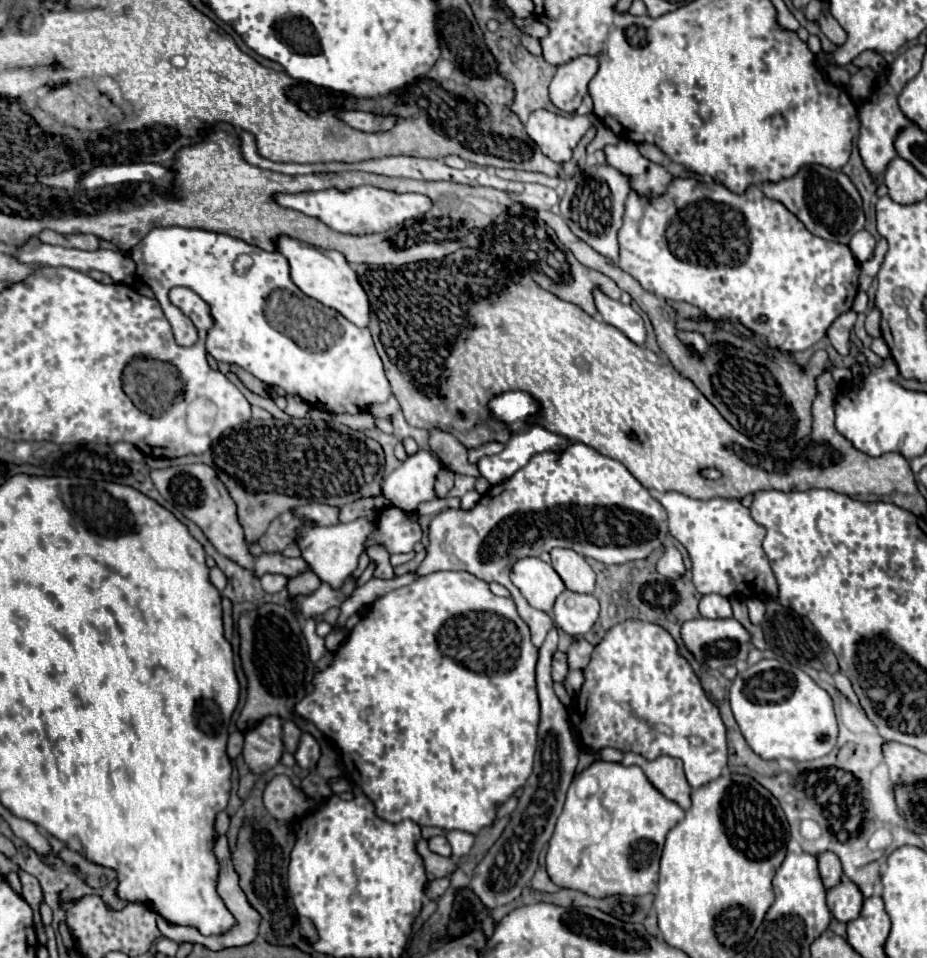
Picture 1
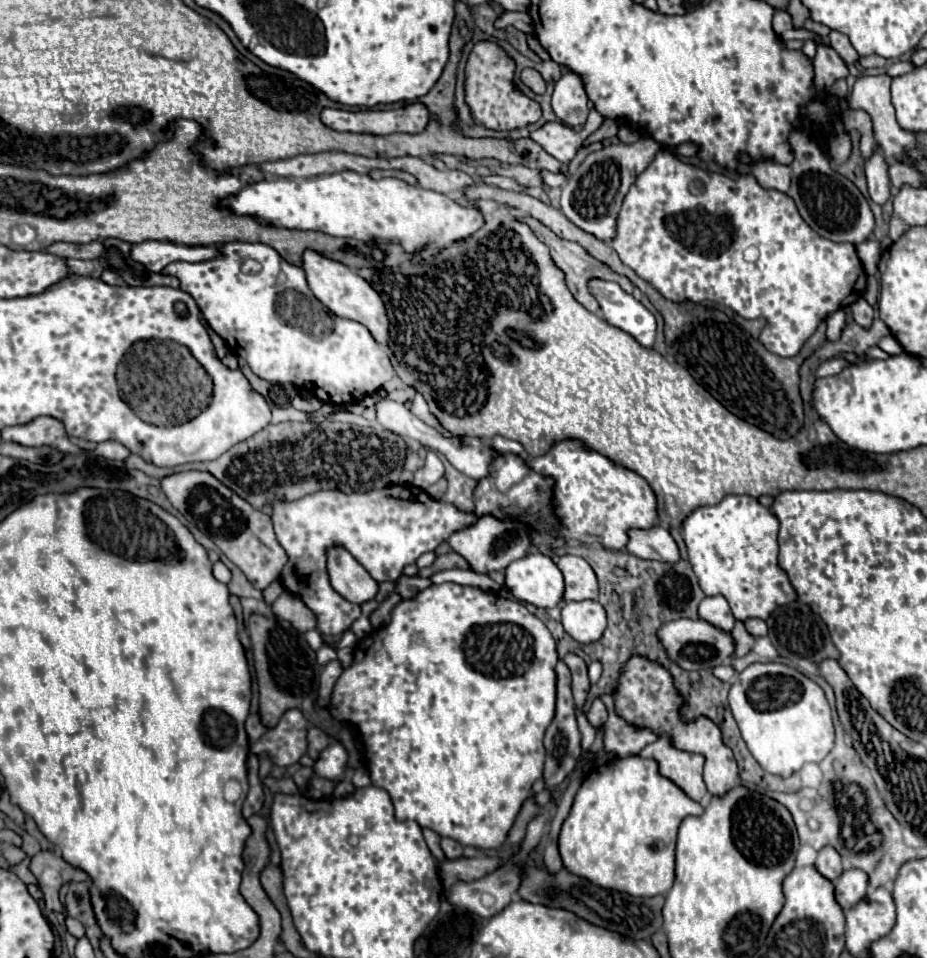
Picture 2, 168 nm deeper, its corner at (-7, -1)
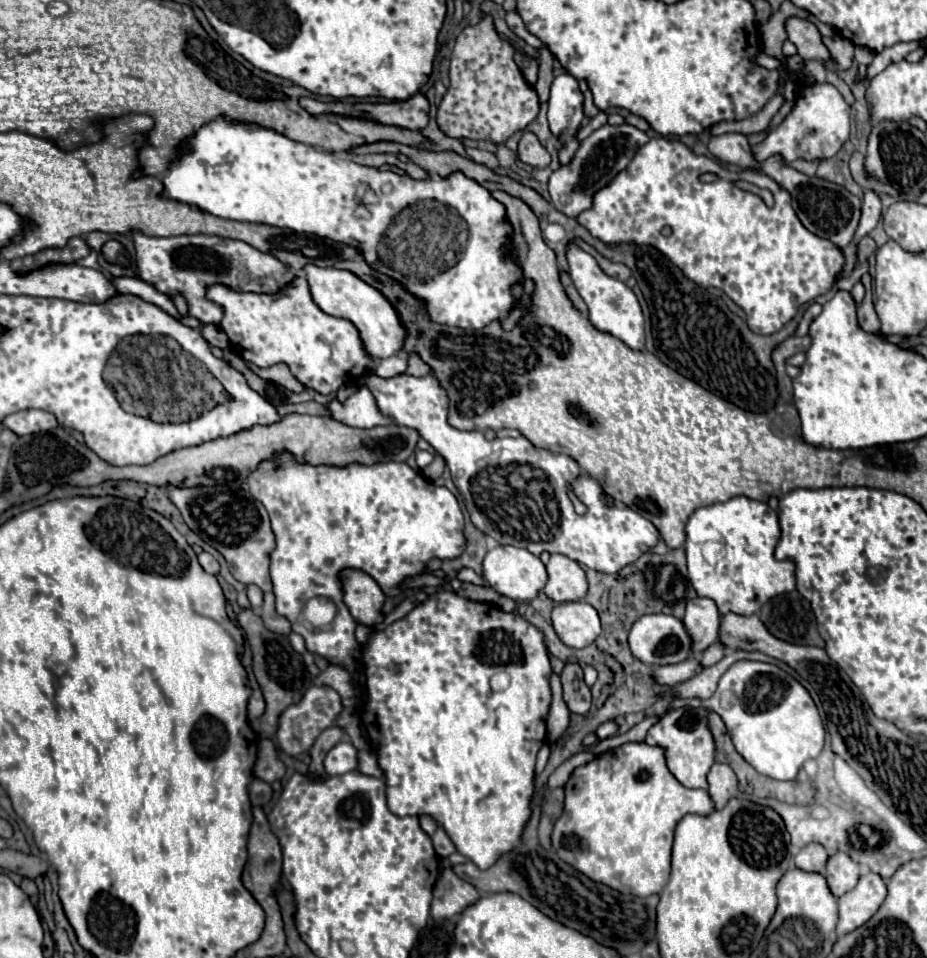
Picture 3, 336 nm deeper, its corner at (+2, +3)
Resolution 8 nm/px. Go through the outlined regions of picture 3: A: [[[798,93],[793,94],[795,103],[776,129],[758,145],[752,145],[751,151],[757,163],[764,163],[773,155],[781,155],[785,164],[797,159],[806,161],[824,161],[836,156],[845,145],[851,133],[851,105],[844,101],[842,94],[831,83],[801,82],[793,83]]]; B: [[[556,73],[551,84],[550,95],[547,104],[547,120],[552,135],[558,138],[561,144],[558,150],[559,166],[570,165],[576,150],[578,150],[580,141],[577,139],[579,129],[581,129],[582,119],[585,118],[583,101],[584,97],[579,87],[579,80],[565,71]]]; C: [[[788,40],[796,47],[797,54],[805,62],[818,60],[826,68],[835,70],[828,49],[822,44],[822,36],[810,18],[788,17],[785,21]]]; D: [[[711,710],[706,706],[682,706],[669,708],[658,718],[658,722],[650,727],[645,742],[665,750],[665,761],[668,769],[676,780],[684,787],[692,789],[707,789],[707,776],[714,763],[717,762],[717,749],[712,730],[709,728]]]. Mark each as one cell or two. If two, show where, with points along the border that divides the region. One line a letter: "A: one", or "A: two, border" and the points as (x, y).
A: one
B: one
C: one
D: one

